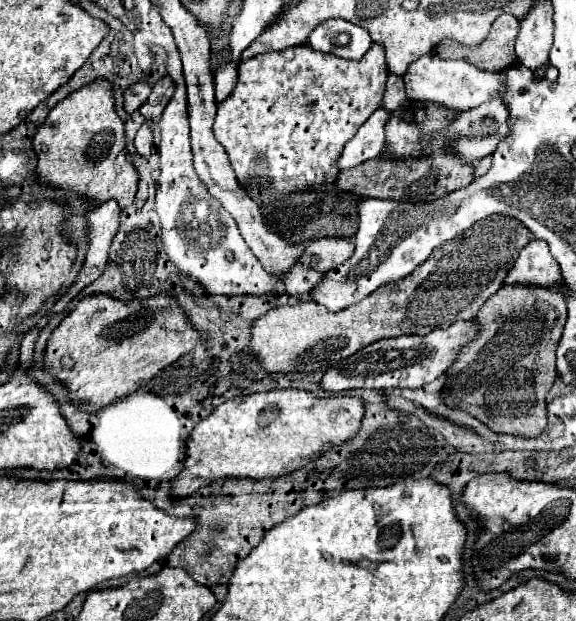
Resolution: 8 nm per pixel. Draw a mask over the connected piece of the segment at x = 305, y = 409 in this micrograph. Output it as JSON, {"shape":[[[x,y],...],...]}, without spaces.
{"shape":[[[268,390],[236,396],[200,420],[188,442],[184,470],[172,486],[174,496],[190,496],[214,478],[276,478],[310,464],[332,446],[350,440],[362,424],[366,402],[356,396],[318,398],[308,390]]]}

